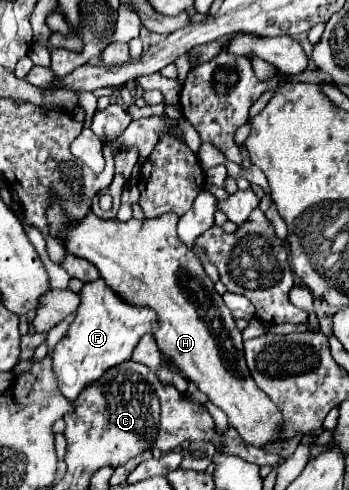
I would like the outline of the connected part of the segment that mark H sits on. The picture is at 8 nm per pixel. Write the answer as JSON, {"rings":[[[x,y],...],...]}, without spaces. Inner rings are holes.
{"rings":[[[54,204],[48,210],[48,224],[50,234],[62,236],[70,254],[92,262],[106,284],[126,302],[156,310],[160,328],[154,338],[162,354],[180,368],[184,378],[196,382],[212,404],[226,412],[230,426],[238,430],[246,444],[260,448],[276,440],[280,412],[254,384],[242,354],[242,332],[236,328],[230,310],[224,306],[222,296],[216,292],[194,250],[178,238],[176,214],[168,212],[152,220],[132,218],[120,222],[116,218],[102,220],[88,212],[78,224],[68,224],[62,208]]]}

